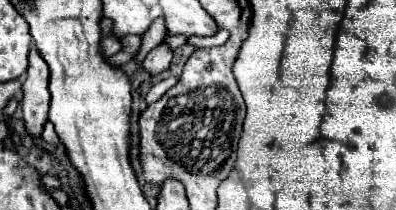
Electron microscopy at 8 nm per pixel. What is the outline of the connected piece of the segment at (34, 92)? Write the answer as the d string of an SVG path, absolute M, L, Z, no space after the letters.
M31 47L29 69L25 75L23 101L21 101L25 129L31 137L41 137L43 125L47 123L47 111L49 111L49 99L51 99L47 91L47 83L49 83L47 63L39 59L39 53L35 51L35 47Z

